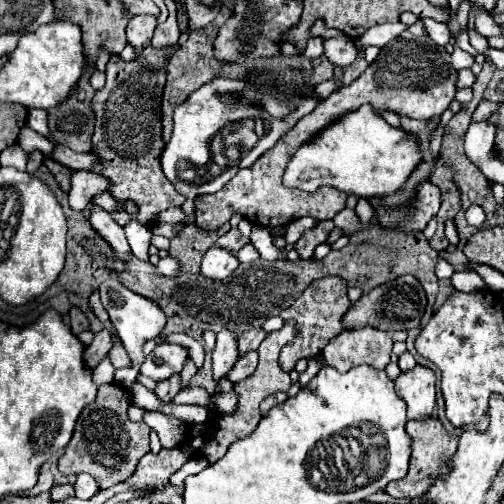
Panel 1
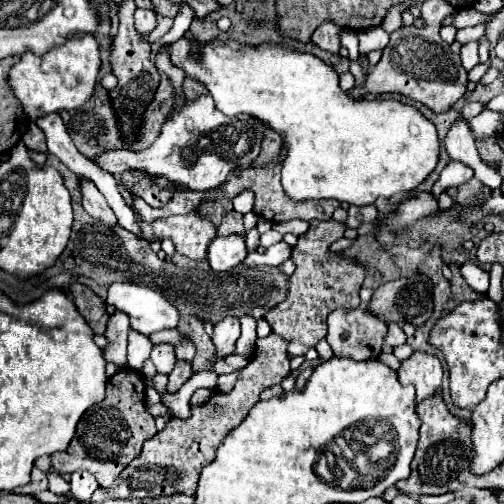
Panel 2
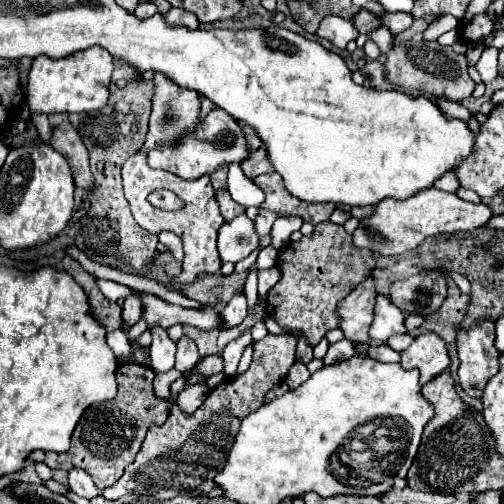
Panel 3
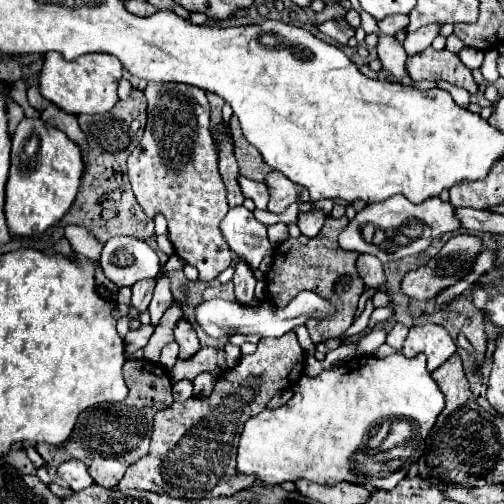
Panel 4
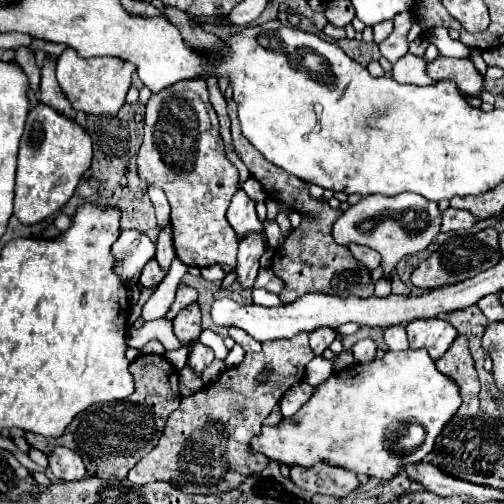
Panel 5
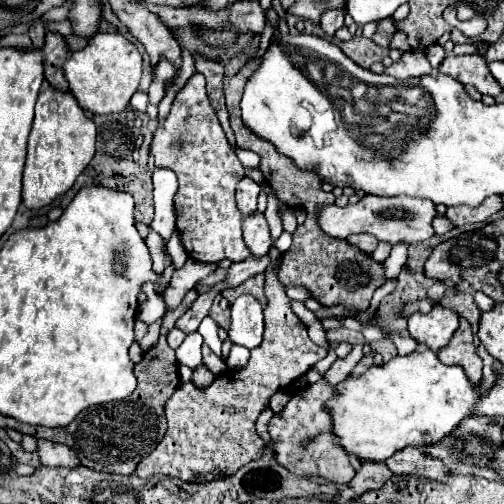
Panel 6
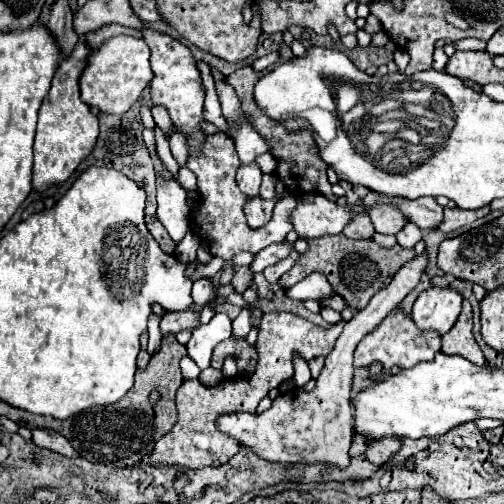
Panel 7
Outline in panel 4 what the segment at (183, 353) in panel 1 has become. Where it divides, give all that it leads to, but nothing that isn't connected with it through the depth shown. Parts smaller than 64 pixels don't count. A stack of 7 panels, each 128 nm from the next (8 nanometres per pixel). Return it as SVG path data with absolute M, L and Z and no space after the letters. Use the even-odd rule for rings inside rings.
M162 270L162 276L154 288L154 298L152 298L150 308L148 308L150 318L152 318L152 326L160 324L160 318L166 312L166 308L172 304L172 300L174 300L174 296L170 292L170 280L164 276L164 270ZM170 342L170 344L166 344L166 346L162 348L158 364L164 366L166 370L170 370L170 368L176 364L176 360L178 360L178 344L176 344L176 342Z

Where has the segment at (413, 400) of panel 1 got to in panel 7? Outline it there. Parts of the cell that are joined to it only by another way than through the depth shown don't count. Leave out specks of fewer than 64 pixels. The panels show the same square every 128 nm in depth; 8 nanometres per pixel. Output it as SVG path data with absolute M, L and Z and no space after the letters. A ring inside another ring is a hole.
M432 286L414 302L412 320L420 330L436 330L444 336L456 324L460 308L462 296L458 292Z

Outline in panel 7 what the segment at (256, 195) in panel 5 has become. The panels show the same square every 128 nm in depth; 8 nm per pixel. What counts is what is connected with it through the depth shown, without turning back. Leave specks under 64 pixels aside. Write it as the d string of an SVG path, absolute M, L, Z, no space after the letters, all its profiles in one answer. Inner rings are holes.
M205 62L197 63L198 69L201 72L204 87L206 89L206 97L204 102L203 114L205 119L220 128L229 138L233 139L233 135L229 130L224 116L222 116L221 106L218 95L215 90L215 83L210 74L210 67ZM265 153L255 159L261 171L265 174L273 174L276 170L276 159L269 153Z

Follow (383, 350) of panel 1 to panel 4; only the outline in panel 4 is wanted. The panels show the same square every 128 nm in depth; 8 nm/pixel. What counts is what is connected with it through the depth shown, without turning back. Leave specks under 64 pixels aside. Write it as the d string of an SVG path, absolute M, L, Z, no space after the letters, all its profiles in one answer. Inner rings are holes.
M360 254L360 258L358 258L358 274L364 280L366 290L380 290L382 284L386 282L382 262L376 256L370 256L370 254Z

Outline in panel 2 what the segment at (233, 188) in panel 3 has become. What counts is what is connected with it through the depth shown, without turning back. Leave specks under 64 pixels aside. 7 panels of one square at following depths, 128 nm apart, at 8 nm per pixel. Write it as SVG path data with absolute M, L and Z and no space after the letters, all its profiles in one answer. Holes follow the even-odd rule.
M244 190L244 192L242 192L242 196L238 194L238 196L234 198L234 210L236 210L236 212L240 212L240 214L250 212L250 210L252 210L252 206L254 206L254 196L252 196L252 192L250 192L250 190Z

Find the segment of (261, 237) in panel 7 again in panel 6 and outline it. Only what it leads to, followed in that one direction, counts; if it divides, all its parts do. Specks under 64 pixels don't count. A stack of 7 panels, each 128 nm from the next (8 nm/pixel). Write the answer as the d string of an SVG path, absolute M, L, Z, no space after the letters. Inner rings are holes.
M194 74L188 84L178 92L178 96L172 102L172 110L166 116L166 120L158 122L158 128L152 136L150 144L150 154L154 156L154 166L156 168L170 168L178 176L178 190L174 196L174 210L176 210L176 228L182 238L182 244L186 252L198 260L198 262L220 262L224 258L232 262L242 262L244 258L250 256L244 240L242 240L242 214L236 208L234 200L234 190L236 184L246 176L244 166L228 146L228 140L224 136L224 130L216 118L214 108L210 106L210 100L206 96L206 80L202 74ZM224 228L238 228L236 234L224 232Z

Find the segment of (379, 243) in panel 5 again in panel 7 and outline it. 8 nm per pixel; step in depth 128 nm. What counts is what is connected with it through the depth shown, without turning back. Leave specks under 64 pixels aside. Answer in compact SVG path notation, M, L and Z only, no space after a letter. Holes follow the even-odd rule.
M302 194L292 212L292 224L300 238L318 238L340 234L350 224L354 212L350 206L338 206L320 194ZM372 204L364 206L364 210L368 210L368 216L380 234L398 234L400 228L410 222L394 204Z

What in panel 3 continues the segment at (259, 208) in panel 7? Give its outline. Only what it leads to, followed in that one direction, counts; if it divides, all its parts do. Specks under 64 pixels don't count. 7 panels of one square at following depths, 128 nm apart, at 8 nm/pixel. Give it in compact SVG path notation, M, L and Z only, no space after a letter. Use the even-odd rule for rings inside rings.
M238 292L230 304L220 312L220 330L228 330L228 328L234 328L238 326L242 320L246 318L246 298L244 298L244 292Z

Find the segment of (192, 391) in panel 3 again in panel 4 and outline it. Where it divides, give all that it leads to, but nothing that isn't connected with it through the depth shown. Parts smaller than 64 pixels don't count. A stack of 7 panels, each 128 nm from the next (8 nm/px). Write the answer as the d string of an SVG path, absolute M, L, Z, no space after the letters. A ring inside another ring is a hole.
M208 372L198 374L194 378L194 396L202 396L202 394L210 396L210 392L214 388L214 382L216 382L216 378L212 374L208 374Z

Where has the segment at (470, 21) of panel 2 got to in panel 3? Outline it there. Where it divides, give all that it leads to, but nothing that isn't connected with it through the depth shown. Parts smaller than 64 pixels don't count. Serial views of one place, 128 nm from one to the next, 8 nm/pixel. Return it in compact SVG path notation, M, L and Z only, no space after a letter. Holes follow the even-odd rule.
M444 14L442 18L438 18L436 22L432 22L432 24L426 28L424 38L426 38L426 40L438 40L440 34L444 34L444 32L448 32L448 30L452 30L452 28L460 28L460 26L466 24L466 22L468 22L466 16L464 16L464 18L454 18L454 16L450 16L450 14Z

